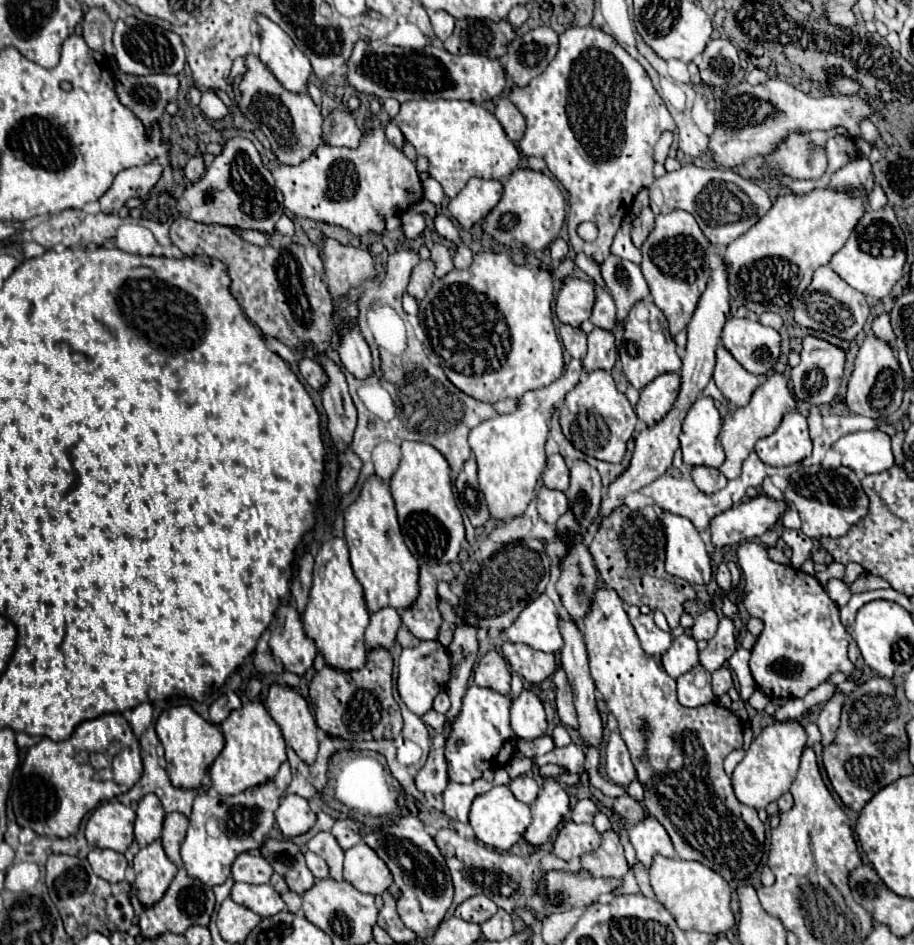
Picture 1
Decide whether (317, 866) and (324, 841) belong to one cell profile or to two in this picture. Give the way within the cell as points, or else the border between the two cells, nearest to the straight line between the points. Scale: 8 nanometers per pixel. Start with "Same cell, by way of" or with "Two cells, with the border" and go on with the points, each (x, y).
Two cells, with the border (306, 848), (310, 849), (312, 852), (315, 852), (318, 856), (321, 856), (327, 862), (329, 868), (329, 877)

